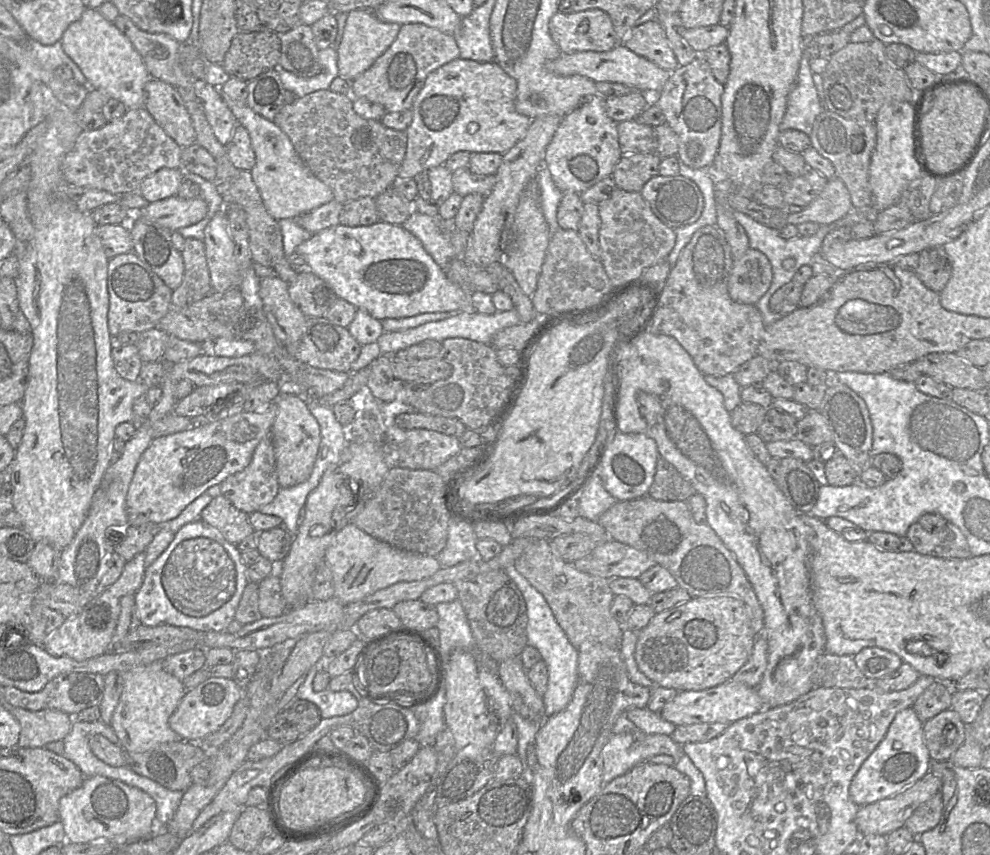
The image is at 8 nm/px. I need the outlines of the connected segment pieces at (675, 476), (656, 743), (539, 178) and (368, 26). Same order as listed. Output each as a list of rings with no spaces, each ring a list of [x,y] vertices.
[[[660,457],[648,495],[660,501],[688,501],[697,494],[692,484],[667,460]]]
[[[643,731],[613,734],[602,750],[603,786],[660,754],[672,756],[677,761],[685,753],[669,735]]]
[[[546,163],[539,168],[535,180],[539,186],[540,208],[550,231],[555,233],[561,229],[557,220],[557,212],[563,192],[555,185]]]
[[[357,9],[347,13],[342,40],[337,47],[337,65],[339,76],[354,80],[380,57],[396,39],[401,25],[385,22],[372,10]]]

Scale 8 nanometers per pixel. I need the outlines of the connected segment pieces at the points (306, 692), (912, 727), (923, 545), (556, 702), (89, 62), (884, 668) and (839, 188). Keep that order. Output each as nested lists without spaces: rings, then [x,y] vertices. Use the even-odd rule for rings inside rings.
[[[320,660],[308,671],[305,680],[297,690],[296,698],[304,699],[315,704],[322,719],[335,716],[343,716],[353,712],[359,705],[359,701],[348,691],[334,692],[329,689],[316,692],[313,690],[313,679],[318,671],[324,670],[325,660]]]
[[[913,707],[897,713],[884,739],[851,781],[849,795],[856,805],[862,807],[890,797],[911,786],[931,770],[932,760],[924,740],[923,724]]]
[[[918,522],[911,524],[906,537],[914,546],[914,551],[938,558],[963,559],[971,556],[966,537],[961,530],[953,523],[947,522],[943,528],[936,532],[925,530]]]
[[[508,566],[504,571],[517,585],[527,605],[527,644],[539,650],[542,660],[548,668],[548,687],[542,697],[545,714],[547,717],[550,717],[565,709],[572,699],[578,682],[578,650],[568,640],[566,633],[557,623],[544,596],[514,566]]]
[[[87,6],[81,18],[65,30],[61,44],[64,52],[86,77],[88,87],[98,89],[110,98],[119,100],[127,109],[144,107],[144,86],[151,76],[131,41],[97,9]]]
[[[878,647],[864,648],[853,658],[858,669],[871,681],[894,672],[903,663],[895,653]]]
[[[836,177],[830,179],[821,193],[799,213],[788,213],[788,224],[799,225],[805,222],[815,222],[820,225],[829,225],[853,211],[850,193],[844,182]]]

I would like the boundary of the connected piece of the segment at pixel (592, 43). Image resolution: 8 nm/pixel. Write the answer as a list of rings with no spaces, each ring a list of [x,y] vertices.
[[[597,8],[575,13],[557,11],[548,26],[553,41],[562,53],[605,52],[617,45],[610,16]]]

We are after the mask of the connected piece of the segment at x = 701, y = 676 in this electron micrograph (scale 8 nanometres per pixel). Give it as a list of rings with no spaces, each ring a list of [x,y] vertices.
[[[720,596],[712,598],[692,597],[691,600],[679,604],[669,610],[655,614],[650,623],[638,633],[638,642],[635,650],[635,660],[639,670],[652,680],[657,686],[673,688],[679,691],[705,690],[724,684],[732,679],[738,670],[748,661],[758,635],[755,634],[750,617],[744,603],[734,596]]]

